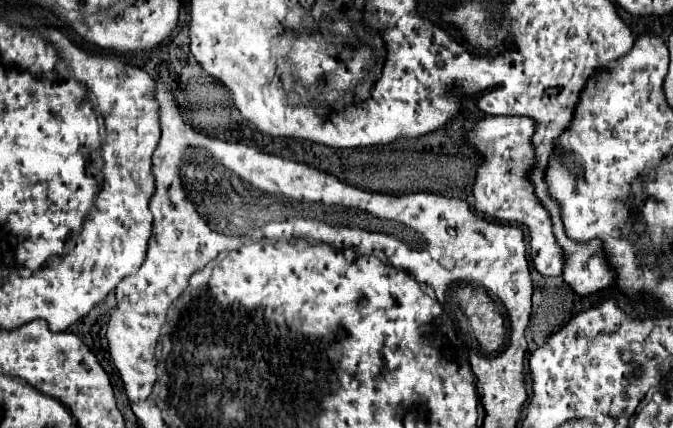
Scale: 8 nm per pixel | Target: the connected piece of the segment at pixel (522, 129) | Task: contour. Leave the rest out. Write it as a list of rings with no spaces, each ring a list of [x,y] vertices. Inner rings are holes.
[[[485,116],[475,122],[475,128],[465,134],[465,140],[479,150],[483,156],[483,164],[477,168],[473,196],[475,210],[489,214],[501,222],[521,224],[529,230],[531,244],[531,260],[539,274],[543,276],[561,276],[563,272],[563,254],[559,244],[555,242],[551,220],[547,210],[539,204],[533,194],[533,186],[527,180],[527,172],[531,170],[535,156],[531,146],[531,136],[535,132],[535,122],[523,116]]]

